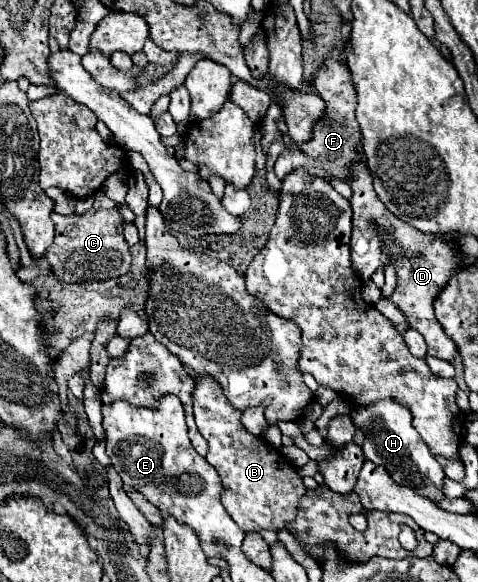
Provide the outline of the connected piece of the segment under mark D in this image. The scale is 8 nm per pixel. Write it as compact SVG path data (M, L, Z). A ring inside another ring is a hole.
M362 160L356 162L352 168L354 178L350 180L350 188L354 192L350 204L354 210L352 216L352 240L350 240L350 258L352 268L362 280L368 280L378 266L392 264L396 268L398 286L392 294L392 302L402 310L406 320L412 328L416 328L426 344L428 354L446 362L452 362L456 354L456 344L444 334L442 326L438 326L434 312L432 312L432 298L444 288L444 282L448 282L448 276L456 272L460 262L460 252L452 244L452 236L434 236L434 234L420 234L414 226L400 222L394 214L386 210L386 206L376 198L376 192L372 188L372 176L362 164Z

